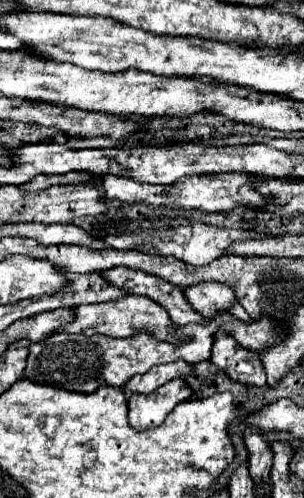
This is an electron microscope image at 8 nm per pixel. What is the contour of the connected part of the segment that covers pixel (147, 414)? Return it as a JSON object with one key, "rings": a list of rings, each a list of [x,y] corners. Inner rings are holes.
{"rings":[[[184,379],[168,381],[150,395],[130,395],[128,397],[128,419],[134,429],[154,429],[162,425],[166,415],[182,401],[192,399],[194,391]]]}

